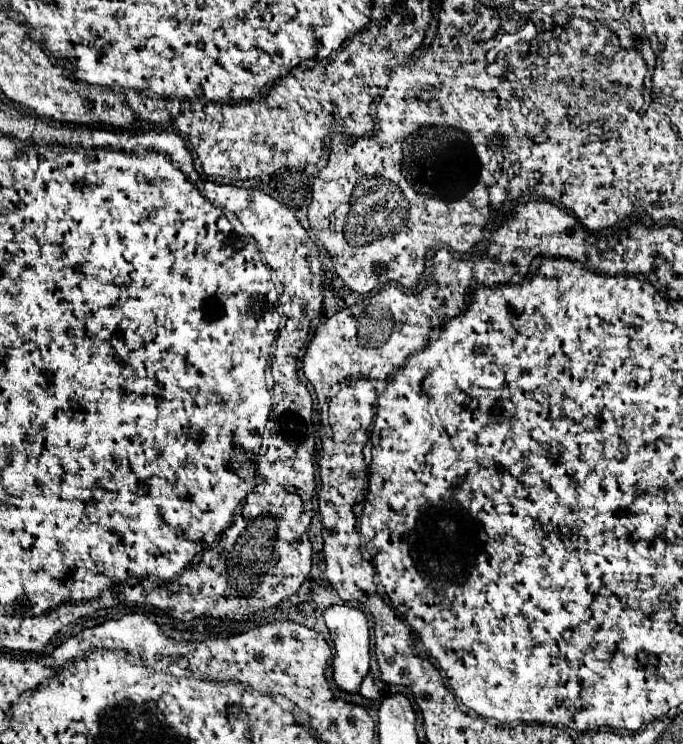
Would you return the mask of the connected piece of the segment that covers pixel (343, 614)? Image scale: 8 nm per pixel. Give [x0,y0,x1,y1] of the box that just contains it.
[323,604,369,694]

